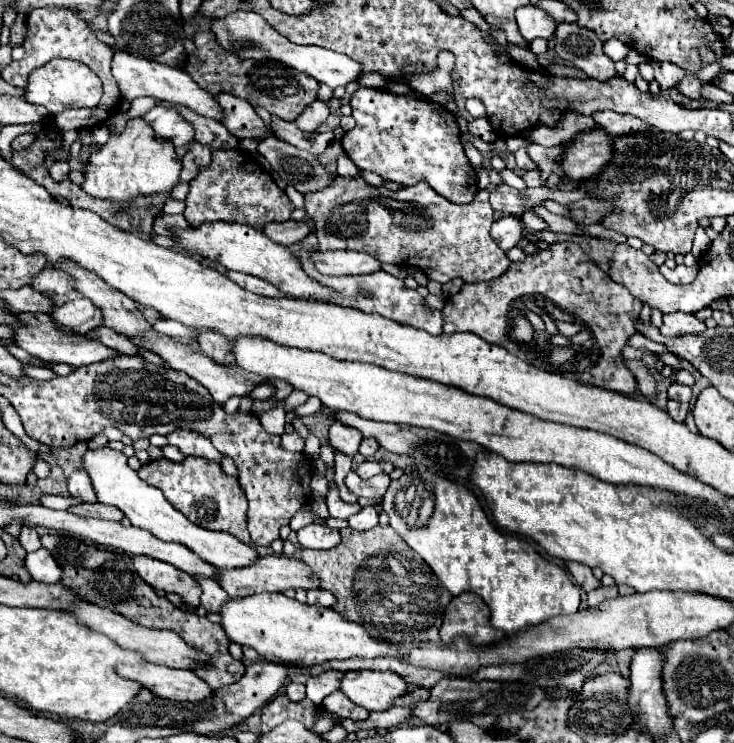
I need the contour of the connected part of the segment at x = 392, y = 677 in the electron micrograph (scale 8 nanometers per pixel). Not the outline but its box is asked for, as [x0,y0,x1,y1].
[340,670,406,710]

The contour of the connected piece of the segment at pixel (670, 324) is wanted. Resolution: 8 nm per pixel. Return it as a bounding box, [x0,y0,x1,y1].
[660,312,706,338]

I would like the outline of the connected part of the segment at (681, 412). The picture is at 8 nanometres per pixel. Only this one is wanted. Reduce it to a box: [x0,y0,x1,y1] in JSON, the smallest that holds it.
[666,400,688,422]

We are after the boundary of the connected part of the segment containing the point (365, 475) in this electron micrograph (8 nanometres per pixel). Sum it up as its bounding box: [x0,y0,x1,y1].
[356,460,394,480]

